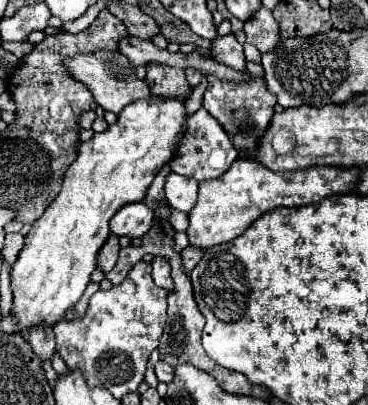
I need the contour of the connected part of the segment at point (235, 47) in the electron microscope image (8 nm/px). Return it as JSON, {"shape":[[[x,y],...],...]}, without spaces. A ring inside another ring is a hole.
{"shape":[[[233,33],[215,37],[215,41],[211,45],[211,59],[215,59],[217,63],[223,63],[223,65],[229,65],[235,71],[245,71],[243,45],[235,39]]]}

